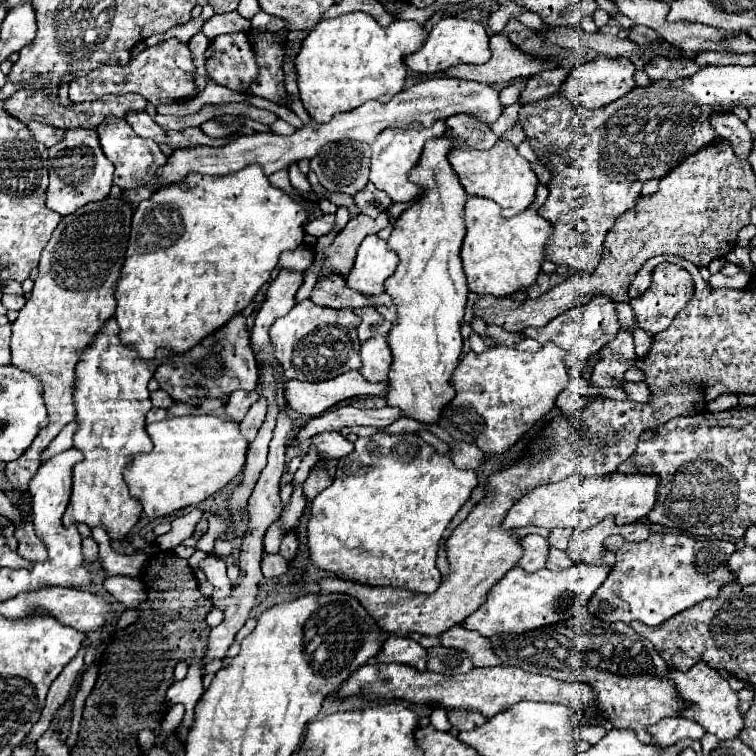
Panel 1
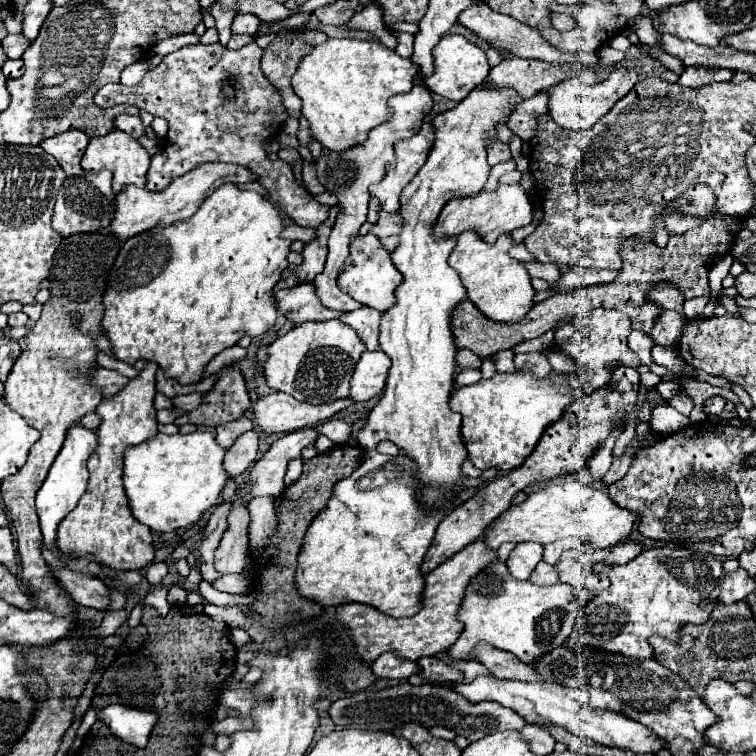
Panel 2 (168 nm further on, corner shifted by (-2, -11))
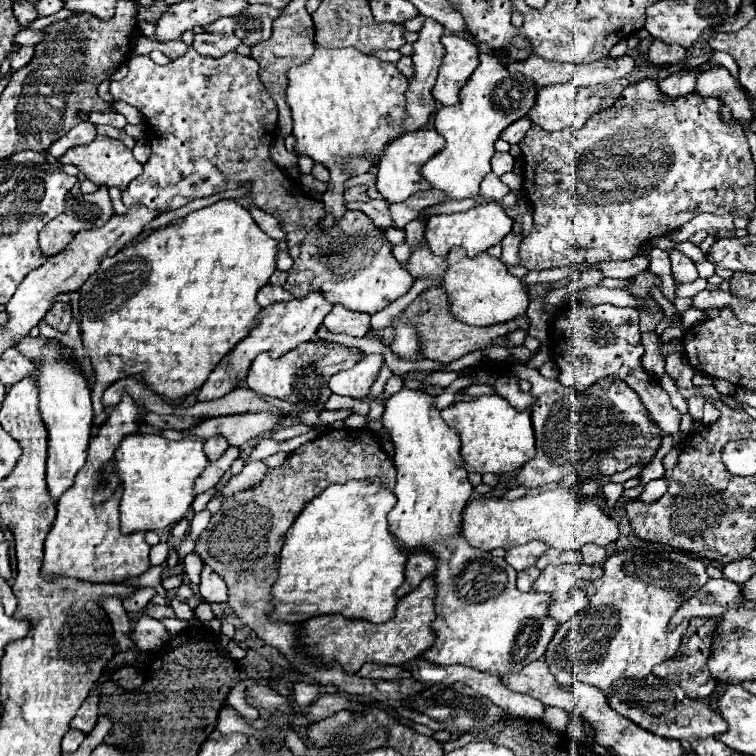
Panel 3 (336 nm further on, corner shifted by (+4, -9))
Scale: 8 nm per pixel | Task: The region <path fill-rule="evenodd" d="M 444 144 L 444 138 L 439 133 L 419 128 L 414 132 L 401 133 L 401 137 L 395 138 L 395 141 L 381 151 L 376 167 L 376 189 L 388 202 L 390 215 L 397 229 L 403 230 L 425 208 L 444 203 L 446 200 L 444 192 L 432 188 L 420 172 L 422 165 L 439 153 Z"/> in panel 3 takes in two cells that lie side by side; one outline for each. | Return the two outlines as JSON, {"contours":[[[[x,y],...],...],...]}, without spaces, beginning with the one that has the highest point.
{"contours":[[[[419,128],[414,132],[401,133],[401,137],[395,138],[395,141],[381,151],[376,167],[376,189],[385,197],[388,204],[402,203],[418,191],[432,189],[427,180],[424,180],[420,168],[439,153],[444,148],[444,144],[444,138],[439,133]]],[[[432,188],[428,191],[418,191],[402,203],[389,204],[390,215],[397,229],[404,229],[410,221],[415,219],[427,207],[433,207],[446,200],[444,192]]]]}

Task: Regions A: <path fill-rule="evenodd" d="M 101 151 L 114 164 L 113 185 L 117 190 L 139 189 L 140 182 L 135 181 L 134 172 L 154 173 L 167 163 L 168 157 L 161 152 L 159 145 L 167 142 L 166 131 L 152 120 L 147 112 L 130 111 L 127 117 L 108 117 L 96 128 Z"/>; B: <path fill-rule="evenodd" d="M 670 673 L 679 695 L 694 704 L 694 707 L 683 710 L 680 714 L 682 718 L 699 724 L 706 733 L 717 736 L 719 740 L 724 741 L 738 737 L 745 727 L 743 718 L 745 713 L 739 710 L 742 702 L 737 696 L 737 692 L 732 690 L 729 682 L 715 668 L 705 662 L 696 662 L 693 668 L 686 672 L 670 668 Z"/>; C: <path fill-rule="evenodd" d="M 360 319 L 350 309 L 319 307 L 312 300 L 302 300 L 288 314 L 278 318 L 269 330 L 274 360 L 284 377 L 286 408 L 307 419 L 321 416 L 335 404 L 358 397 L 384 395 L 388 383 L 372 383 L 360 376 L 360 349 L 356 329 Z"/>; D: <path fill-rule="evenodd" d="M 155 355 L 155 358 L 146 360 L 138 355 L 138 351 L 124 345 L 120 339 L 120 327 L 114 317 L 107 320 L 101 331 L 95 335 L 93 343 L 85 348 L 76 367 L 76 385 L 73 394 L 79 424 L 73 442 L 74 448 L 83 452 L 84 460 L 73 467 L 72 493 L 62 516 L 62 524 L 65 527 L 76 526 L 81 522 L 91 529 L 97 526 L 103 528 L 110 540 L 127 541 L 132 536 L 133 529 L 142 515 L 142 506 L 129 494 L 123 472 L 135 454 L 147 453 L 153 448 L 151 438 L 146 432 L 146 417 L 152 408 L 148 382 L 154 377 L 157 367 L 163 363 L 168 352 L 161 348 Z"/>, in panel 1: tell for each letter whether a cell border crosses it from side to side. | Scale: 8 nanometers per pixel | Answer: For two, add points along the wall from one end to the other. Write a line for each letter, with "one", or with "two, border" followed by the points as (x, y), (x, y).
A: two, border (125, 119), (140, 136), (150, 139), (158, 145)
B: one
C: two, border (357, 371), (345, 371), (320, 381), (293, 378), (284, 380)
D: one

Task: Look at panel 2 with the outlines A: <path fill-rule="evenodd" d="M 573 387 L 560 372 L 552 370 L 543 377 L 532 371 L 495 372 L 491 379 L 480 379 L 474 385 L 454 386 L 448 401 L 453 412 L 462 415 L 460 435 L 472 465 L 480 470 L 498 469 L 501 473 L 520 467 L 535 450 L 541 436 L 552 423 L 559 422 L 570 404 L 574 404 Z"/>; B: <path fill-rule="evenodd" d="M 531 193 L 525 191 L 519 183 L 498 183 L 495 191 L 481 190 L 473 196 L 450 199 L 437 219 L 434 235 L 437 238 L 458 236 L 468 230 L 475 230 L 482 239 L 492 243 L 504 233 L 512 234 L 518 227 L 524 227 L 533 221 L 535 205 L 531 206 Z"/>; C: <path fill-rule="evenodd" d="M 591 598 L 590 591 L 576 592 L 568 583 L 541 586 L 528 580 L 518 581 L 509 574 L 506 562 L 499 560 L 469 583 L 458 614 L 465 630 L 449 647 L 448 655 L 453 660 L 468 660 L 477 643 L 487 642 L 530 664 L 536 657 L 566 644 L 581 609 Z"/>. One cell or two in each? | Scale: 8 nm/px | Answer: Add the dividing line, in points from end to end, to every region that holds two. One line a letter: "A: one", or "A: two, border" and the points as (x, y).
A: one
B: one
C: one

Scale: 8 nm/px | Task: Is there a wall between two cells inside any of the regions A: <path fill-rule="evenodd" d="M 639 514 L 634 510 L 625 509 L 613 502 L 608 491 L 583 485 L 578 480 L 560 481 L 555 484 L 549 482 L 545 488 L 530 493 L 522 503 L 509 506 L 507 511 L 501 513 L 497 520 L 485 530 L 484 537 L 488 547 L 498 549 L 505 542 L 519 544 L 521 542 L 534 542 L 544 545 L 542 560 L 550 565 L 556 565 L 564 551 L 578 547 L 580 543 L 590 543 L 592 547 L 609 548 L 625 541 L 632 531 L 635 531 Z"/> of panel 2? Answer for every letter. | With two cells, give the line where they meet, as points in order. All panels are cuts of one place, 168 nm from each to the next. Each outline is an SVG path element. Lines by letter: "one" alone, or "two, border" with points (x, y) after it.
A: two, border (580, 542), (574, 537), (566, 537), (547, 543), (544, 546)

